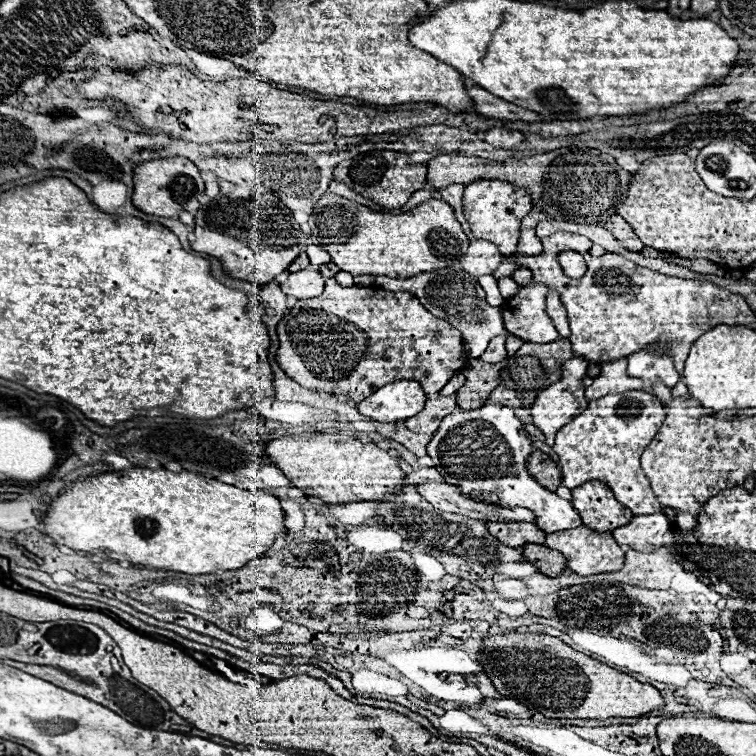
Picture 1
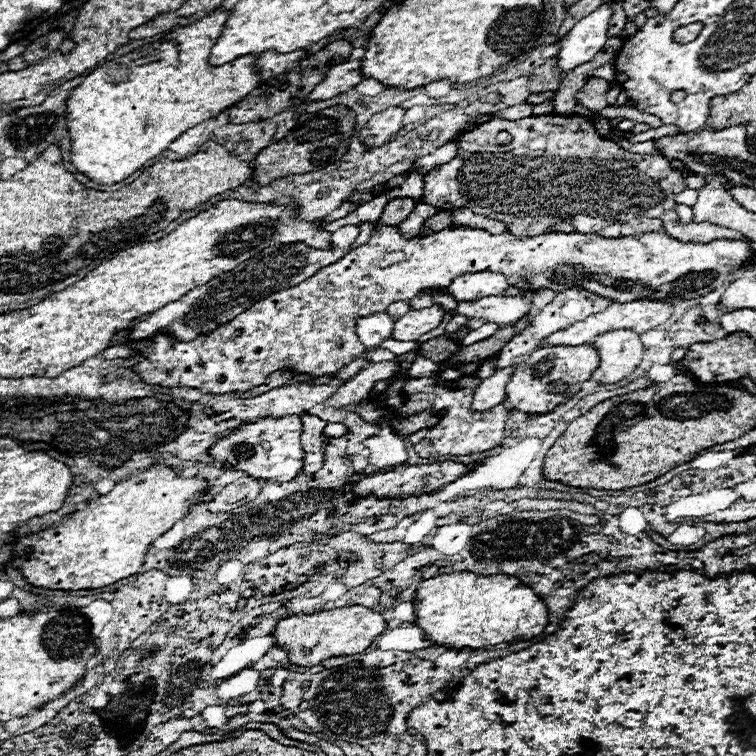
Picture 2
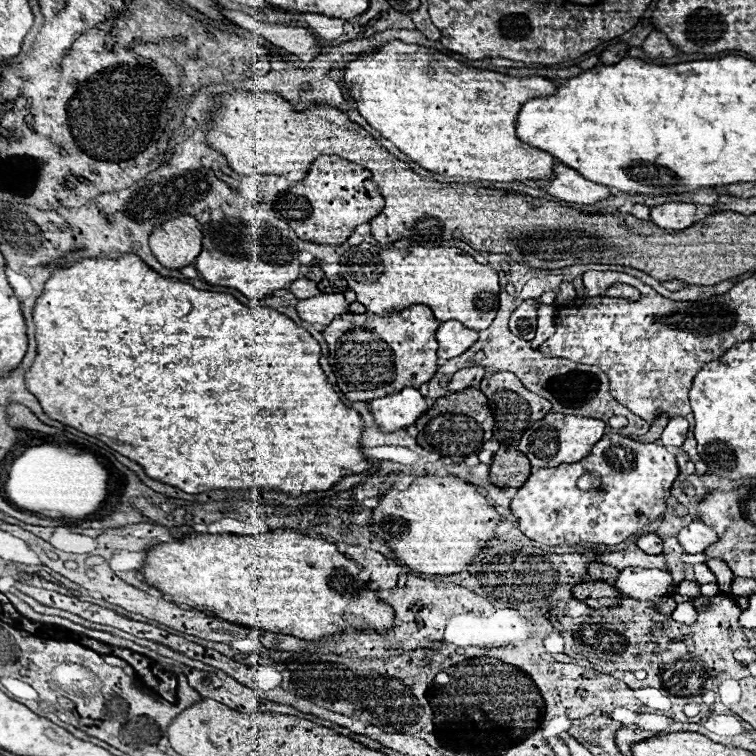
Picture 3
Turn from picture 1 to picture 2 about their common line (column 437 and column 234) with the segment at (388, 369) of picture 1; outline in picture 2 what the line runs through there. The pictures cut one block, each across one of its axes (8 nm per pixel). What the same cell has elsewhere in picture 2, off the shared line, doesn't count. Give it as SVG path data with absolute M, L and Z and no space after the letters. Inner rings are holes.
M380 226L366 244L358 246L356 250L348 252L342 260L318 270L314 276L310 276L308 280L304 280L302 284L294 286L294 288L286 288L286 290L280 290L276 294L270 294L268 298L262 298L260 302L256 302L250 310L242 312L240 316L236 316L234 320L218 326L216 330L212 330L210 334L200 334L198 338L190 340L190 342L178 342L174 340L172 336L168 336L166 332L158 332L156 336L148 338L148 340L140 340L140 342L134 342L132 348L138 352L138 356L134 356L134 364L132 364L132 370L138 372L140 380L144 384L160 384L160 386L166 386L166 388L196 388L204 394L232 394L232 392L246 392L246 390L252 390L256 386L260 386L272 372L278 372L278 370L290 370L290 372L306 372L306 374L312 374L312 376L330 376L330 374L336 374L340 368L348 366L352 360L360 358L368 348L360 342L356 334L356 322L360 320L360 316L368 316L368 314L376 314L376 312L384 312L388 308L388 304L392 304L392 300L412 300L414 296L418 296L422 290L428 290L428 288L448 288L448 284L456 278L456 276L462 276L462 274L472 274L472 272L504 272L504 276L508 276L508 282L510 286L516 286L524 292L526 290L554 290L554 292L564 292L572 286L582 286L582 288L588 288L590 292L596 292L600 296L608 296L610 300L614 302L632 302L636 298L660 298L660 300L668 300L668 298L698 298L698 296L704 296L716 288L722 288L728 284L728 276L738 270L742 266L744 260L752 258L752 244L746 244L746 242L738 242L738 240L714 240L714 242L708 242L708 244L694 244L694 242L678 242L674 238L670 238L666 232L652 232L652 234L636 234L636 236L628 236L628 238L602 238L598 234L578 234L578 232L572 232L572 234L564 234L564 232L548 232L548 234L540 234L540 236L524 236L524 238L516 238L514 234L510 232L504 232L504 234L490 234L488 230L482 230L482 228L466 228L466 226L450 226L446 230L440 230L432 236L416 236L416 238L406 238L402 236L394 226Z

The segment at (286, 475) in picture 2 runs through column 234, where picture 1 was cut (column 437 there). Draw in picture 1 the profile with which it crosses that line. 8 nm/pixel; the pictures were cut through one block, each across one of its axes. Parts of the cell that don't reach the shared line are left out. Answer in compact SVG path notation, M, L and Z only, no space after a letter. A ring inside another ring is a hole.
M486 402L476 410L454 410L444 416L426 450L434 460L434 468L446 482L458 486L466 498L486 500L486 504L498 504L502 508L530 508L536 516L538 528L546 534L582 526L570 500L546 490L530 476L526 460L532 452L532 440L524 430L524 424L514 416L514 410L504 404Z

